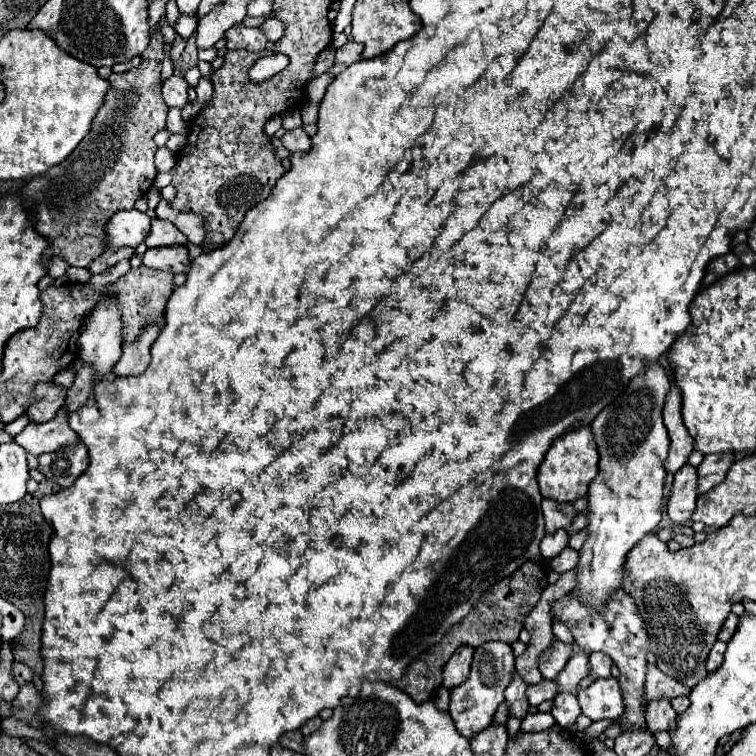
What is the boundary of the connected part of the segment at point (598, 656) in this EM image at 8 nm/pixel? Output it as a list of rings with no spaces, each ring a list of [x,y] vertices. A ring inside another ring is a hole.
[[[590,653],[590,669],[594,671],[594,677],[610,677],[612,659],[604,653]]]

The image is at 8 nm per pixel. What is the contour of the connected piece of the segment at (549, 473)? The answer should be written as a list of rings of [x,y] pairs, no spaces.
[[[584,425],[574,431],[568,431],[566,435],[558,437],[552,443],[548,453],[544,455],[544,461],[538,467],[538,485],[542,497],[552,497],[558,501],[576,501],[588,493],[588,485],[596,475],[598,475],[598,447],[590,425]]]

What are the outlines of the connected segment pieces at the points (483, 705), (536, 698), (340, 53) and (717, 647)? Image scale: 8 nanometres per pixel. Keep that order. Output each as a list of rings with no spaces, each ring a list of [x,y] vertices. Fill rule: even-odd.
[[[490,641],[486,645],[480,645],[474,651],[472,671],[470,677],[452,689],[450,693],[450,715],[456,723],[456,729],[466,737],[472,739],[478,731],[486,729],[492,723],[492,717],[498,709],[498,705],[504,701],[504,689],[508,687],[514,673],[514,655],[512,647],[502,641]]]
[[[542,679],[540,683],[536,683],[536,685],[530,685],[526,693],[528,693],[530,705],[540,705],[542,701],[556,697],[556,693],[558,693],[558,687],[556,687],[556,681]]]
[[[348,41],[344,47],[340,47],[336,51],[336,61],[334,63],[344,63],[344,65],[350,65],[350,63],[356,63],[362,55],[362,45],[356,43],[356,41]]]
[[[716,641],[714,647],[712,647],[712,651],[710,651],[710,655],[708,655],[708,661],[706,661],[706,669],[708,669],[710,673],[722,665],[722,661],[724,661],[724,651],[726,651],[726,643]]]

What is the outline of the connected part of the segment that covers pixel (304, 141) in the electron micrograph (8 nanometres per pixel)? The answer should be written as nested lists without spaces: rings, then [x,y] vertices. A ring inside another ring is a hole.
[[[302,127],[292,129],[292,131],[286,131],[286,135],[282,137],[282,143],[284,143],[284,147],[286,147],[290,153],[308,151],[308,149],[310,149],[310,137],[306,135],[306,131],[304,131]]]

